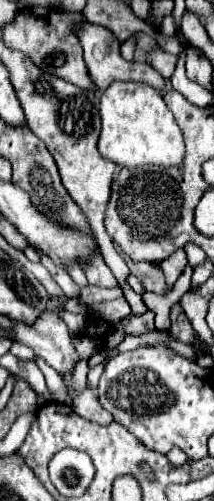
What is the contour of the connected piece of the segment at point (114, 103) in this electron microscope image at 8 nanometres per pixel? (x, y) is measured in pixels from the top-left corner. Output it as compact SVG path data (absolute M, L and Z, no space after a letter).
M113 82L101 94L101 120L103 128L99 134L99 152L105 160L121 168L137 168L139 164L159 166L181 166L185 156L183 134L165 106L161 92L141 82Z

